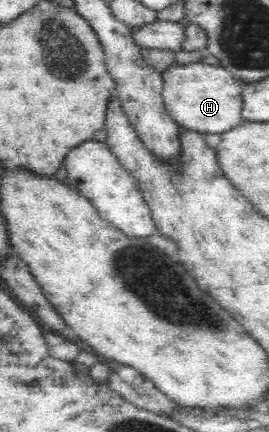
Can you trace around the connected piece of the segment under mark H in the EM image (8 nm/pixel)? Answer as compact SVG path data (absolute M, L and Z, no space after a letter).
M203 62L190 65L170 65L168 71L161 74L163 77L162 97L165 109L170 112L172 119L185 131L198 132L201 135L206 133L224 133L243 122L243 82L236 79L227 69Z

